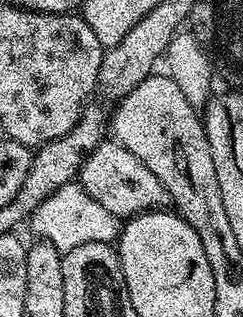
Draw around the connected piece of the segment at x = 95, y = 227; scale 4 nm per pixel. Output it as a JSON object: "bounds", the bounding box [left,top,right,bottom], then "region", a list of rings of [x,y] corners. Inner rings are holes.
{"bounds":[30,182,122,252],"region":[[[71,182],[55,190],[35,210],[30,219],[30,225],[43,241],[63,252],[80,244],[106,242],[113,243],[122,229],[121,221],[108,212],[102,204],[79,185]]]}

